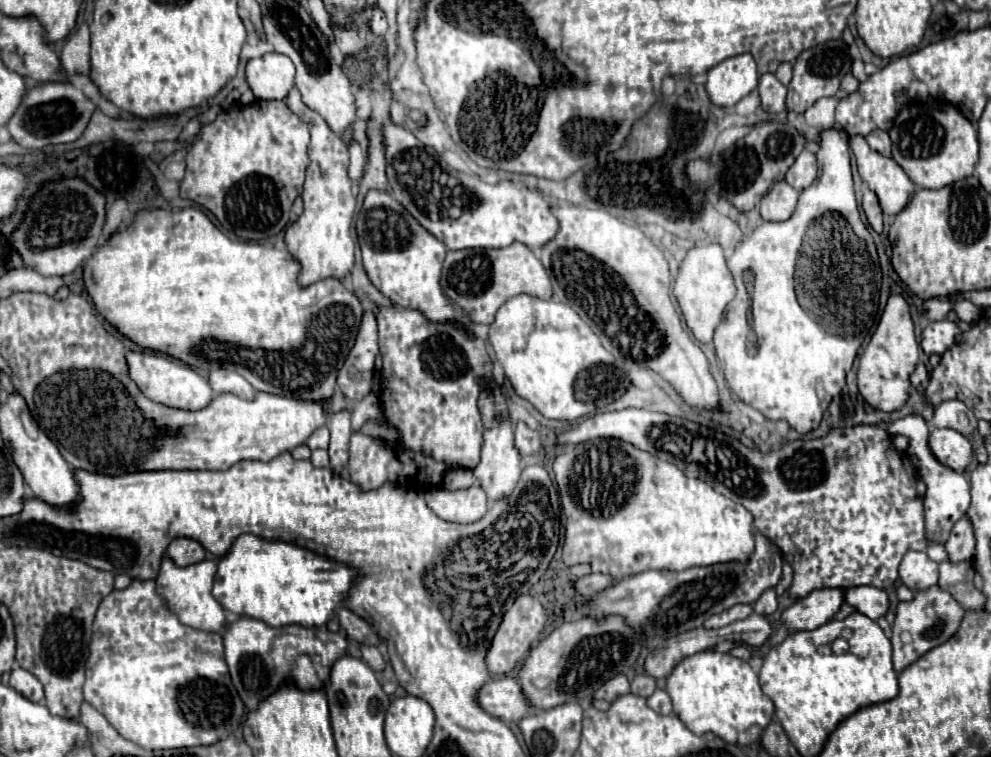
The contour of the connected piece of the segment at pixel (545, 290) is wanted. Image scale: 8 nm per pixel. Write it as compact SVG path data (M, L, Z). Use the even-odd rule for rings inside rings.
M512 243L504 249L448 251L444 261L444 293L470 317L472 323L490 325L496 311L510 297L528 293L540 299L550 299L552 283L540 259L524 243Z

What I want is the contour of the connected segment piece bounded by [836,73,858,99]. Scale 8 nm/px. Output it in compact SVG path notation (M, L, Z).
M848 73L848 75L842 79L842 85L840 85L838 93L836 93L836 99L848 97L848 95L850 95L850 93L854 93L856 89L858 89L858 81L854 79L854 75L852 75L852 73Z

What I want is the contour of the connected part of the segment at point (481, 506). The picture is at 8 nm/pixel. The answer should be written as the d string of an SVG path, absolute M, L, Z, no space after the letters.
M480 485L458 491L428 491L426 503L440 519L454 523L474 523L482 519L488 509L488 497Z

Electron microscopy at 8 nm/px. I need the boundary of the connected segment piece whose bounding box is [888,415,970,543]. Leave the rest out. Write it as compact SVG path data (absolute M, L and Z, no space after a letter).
M908 415L898 421L892 421L888 425L888 433L892 435L904 435L910 439L910 447L906 453L918 467L918 473L922 481L926 483L926 495L924 495L924 517L926 517L926 541L928 543L946 543L952 527L966 515L970 507L970 483L962 473L952 471L950 467L940 465L934 455L928 449L928 429L926 421L920 415Z

